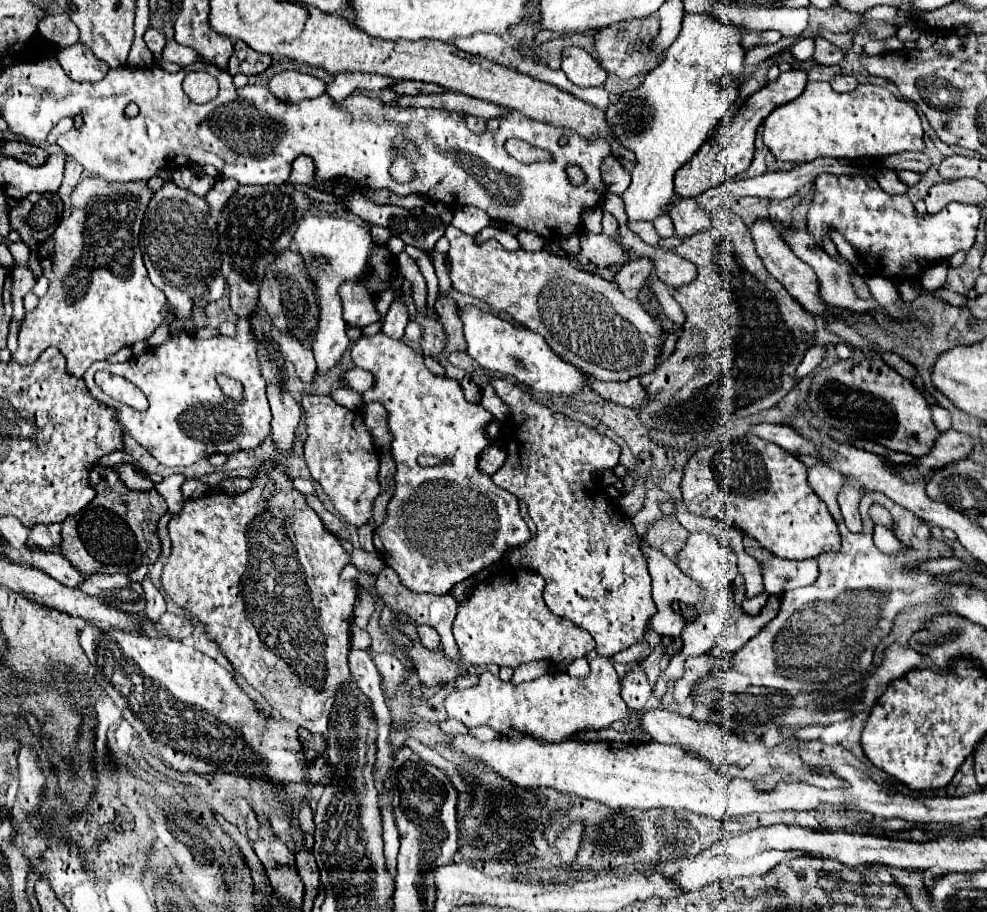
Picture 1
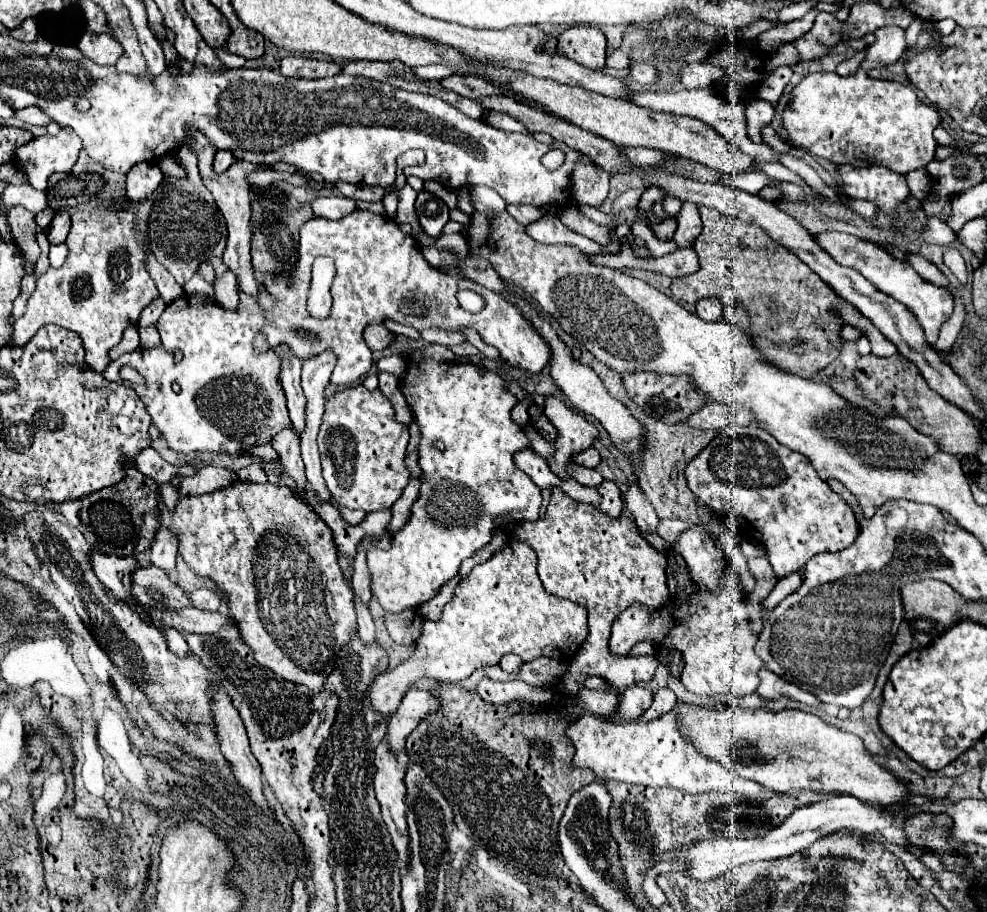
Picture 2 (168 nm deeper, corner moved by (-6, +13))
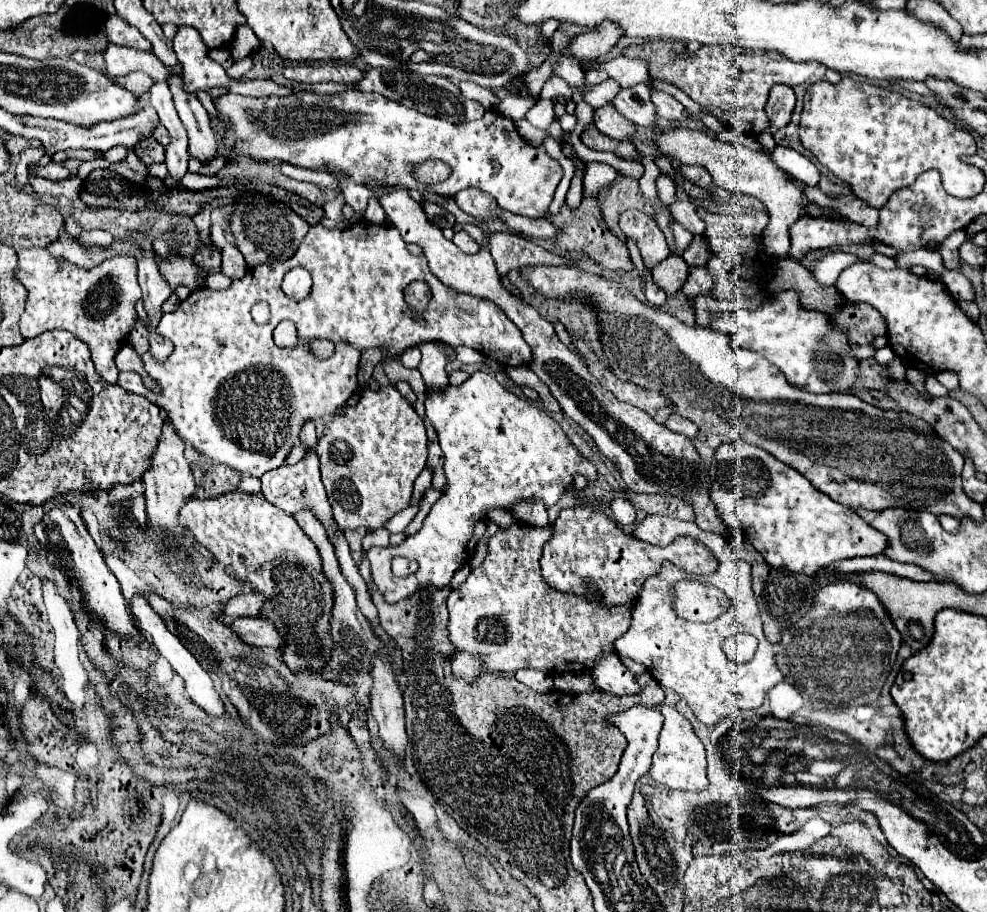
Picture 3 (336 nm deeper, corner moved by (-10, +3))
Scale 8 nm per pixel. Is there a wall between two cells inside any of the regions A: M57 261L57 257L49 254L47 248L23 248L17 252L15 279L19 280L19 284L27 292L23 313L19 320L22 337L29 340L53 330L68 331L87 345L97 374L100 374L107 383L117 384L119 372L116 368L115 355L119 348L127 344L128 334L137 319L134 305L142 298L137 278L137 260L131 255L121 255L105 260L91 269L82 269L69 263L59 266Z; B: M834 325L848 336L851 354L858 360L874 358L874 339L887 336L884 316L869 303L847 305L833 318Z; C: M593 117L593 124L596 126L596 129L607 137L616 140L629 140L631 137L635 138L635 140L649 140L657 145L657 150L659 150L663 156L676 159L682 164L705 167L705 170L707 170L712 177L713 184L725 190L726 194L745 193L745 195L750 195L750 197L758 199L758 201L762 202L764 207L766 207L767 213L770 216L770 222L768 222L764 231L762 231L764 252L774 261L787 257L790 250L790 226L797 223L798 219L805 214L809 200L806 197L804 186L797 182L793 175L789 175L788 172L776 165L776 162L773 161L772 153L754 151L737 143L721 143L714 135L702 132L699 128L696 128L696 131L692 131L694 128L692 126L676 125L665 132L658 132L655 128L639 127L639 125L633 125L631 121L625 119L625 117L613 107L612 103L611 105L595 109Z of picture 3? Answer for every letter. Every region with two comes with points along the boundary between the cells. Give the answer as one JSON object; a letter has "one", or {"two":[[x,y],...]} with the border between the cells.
{"A":"one","B":"one","C":"one"}

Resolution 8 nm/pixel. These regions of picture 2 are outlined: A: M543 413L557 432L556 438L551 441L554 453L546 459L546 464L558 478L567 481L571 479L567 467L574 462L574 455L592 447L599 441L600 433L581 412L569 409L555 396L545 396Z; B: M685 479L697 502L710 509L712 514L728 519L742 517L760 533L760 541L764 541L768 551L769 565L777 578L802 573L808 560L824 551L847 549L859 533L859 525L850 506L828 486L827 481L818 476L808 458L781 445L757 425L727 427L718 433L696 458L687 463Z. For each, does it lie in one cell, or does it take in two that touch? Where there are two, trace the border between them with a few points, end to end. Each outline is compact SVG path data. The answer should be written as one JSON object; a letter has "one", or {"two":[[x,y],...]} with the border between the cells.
{"A":"one","B":"one"}

